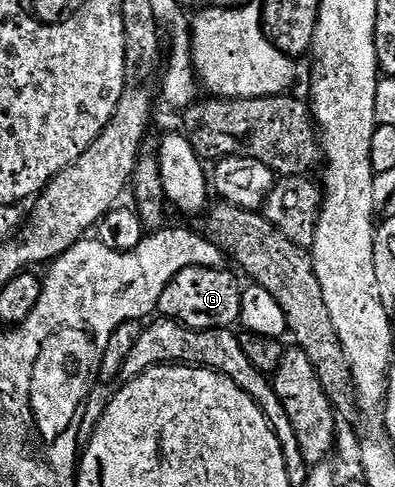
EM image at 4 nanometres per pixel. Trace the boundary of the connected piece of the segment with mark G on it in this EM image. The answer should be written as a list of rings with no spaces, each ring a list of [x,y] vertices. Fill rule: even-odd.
[[[190,267],[178,271],[162,291],[159,312],[169,321],[176,321],[191,329],[232,329],[240,320],[242,311],[242,285],[227,268],[207,269]]]

